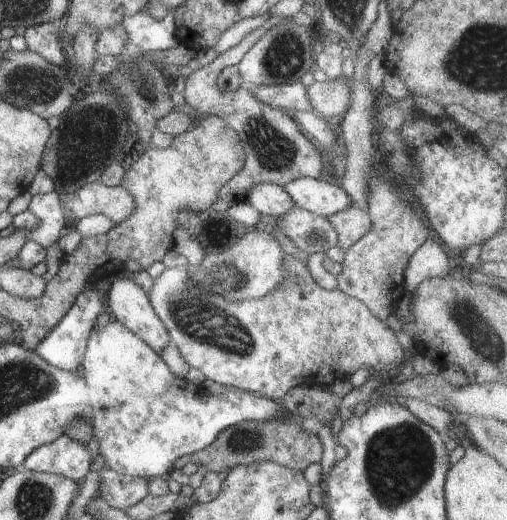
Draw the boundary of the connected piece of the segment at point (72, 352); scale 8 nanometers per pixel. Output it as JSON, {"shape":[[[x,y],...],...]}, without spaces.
{"shape":[[[96,287],[85,289],[66,313],[65,317],[58,322],[58,325],[49,333],[45,334],[43,340],[39,340],[36,351],[38,357],[41,357],[47,364],[64,370],[65,372],[75,372],[79,365],[82,365],[85,356],[85,349],[88,346],[90,333],[96,326],[100,314],[104,311],[104,301],[106,294],[103,294]]]}

